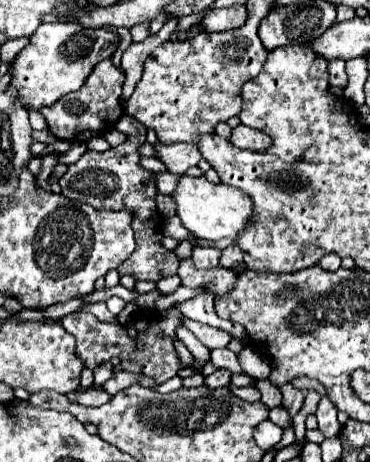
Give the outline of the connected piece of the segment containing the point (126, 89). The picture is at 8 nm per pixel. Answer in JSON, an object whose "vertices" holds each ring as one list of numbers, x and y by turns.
{"vertices":[[173,17,173,19,167,19,165,25,161,27,161,31,157,35,151,35,147,37,145,41,141,43,131,43,125,53,123,53,123,59,121,59,121,65,125,69,125,85,123,85,123,97,129,97,135,89,135,83,141,79,143,75,143,63,145,59,151,55,151,53,161,44,169,41,169,37,175,33,179,25,179,17]]}

